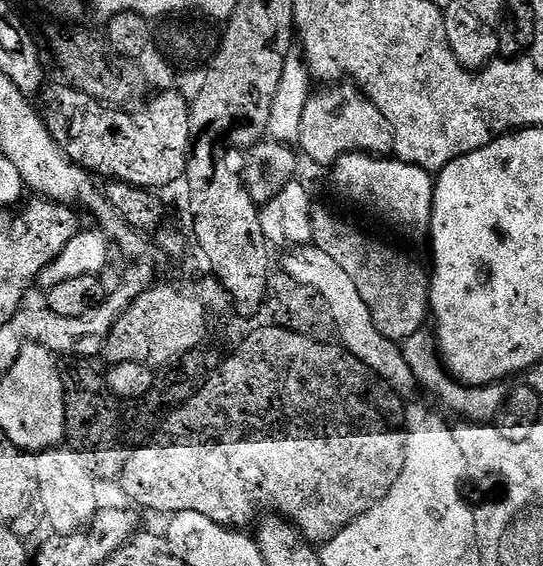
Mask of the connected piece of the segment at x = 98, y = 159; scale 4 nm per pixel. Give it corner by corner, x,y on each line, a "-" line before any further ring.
61,87
53,93
53,125
51,121
51,129
54,134
59,138
60,144
65,150
65,154
69,157
70,161
80,165
81,168
89,170
90,174
98,175
102,173
105,179
116,179
119,181
126,181
129,185
135,185
138,189
147,189
154,191
163,189
174,184
173,181
173,156
176,153
188,154
191,149
191,136
189,137
189,117
191,117
191,110
188,103
177,93
163,93
158,92
156,95
150,96
140,107
125,108
125,107
110,107
96,101
89,95
77,93
76,90
68,87

